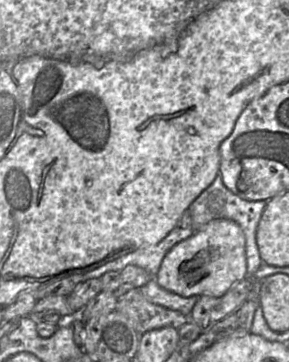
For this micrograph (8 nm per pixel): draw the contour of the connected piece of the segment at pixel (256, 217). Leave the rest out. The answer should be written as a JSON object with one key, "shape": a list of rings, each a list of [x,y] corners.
{"shape":[[[218,174],[212,184],[196,198],[188,210],[192,217],[195,232],[215,219],[232,220],[241,227],[245,235],[246,277],[253,278],[263,264],[257,245],[257,228],[266,205],[267,201],[247,201],[235,195],[224,185],[222,176]]]}

